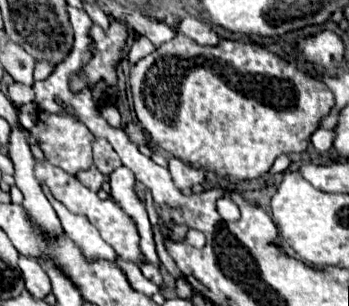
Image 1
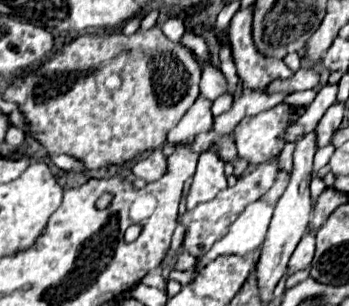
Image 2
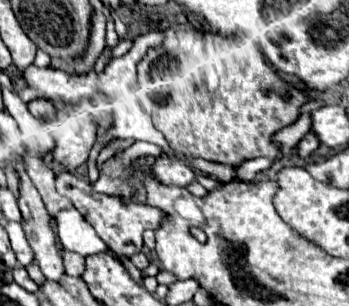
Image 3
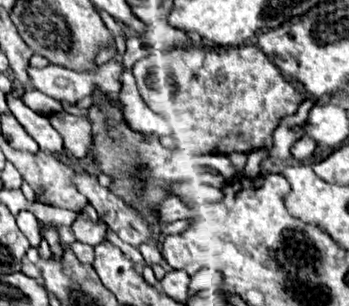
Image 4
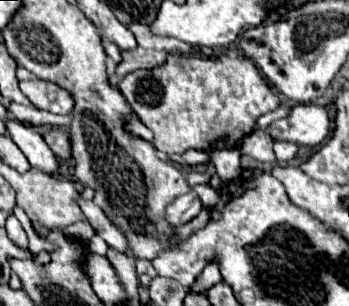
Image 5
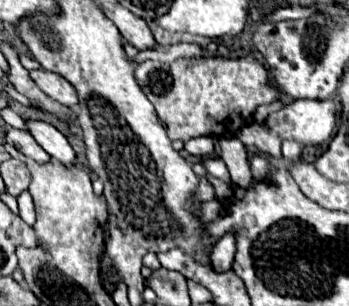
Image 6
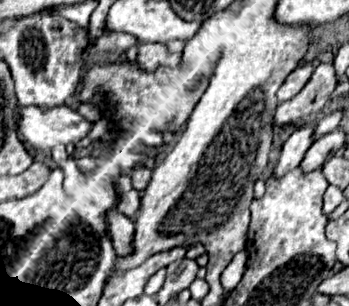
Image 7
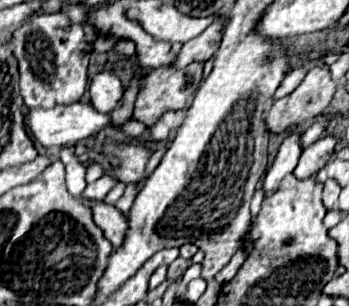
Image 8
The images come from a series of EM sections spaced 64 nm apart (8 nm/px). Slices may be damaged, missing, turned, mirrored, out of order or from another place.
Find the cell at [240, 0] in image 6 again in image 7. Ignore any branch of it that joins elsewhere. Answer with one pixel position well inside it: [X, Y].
[151, 21]

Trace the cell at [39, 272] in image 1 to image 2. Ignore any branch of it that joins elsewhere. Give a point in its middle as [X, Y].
[303, 256]

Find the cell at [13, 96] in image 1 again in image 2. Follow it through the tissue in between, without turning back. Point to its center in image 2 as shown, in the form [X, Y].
[303, 79]

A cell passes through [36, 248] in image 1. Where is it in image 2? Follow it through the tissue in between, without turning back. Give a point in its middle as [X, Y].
[330, 201]

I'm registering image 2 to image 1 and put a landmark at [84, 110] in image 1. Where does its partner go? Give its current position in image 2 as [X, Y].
[246, 101]

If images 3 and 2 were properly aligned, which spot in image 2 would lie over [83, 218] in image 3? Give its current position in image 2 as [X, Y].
[242, 215]

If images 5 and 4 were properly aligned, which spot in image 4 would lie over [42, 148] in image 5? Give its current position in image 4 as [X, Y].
[53, 134]

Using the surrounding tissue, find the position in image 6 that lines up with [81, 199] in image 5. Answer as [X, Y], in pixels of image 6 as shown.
[94, 188]

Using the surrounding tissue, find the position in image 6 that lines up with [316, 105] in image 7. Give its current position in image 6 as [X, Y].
[35, 109]

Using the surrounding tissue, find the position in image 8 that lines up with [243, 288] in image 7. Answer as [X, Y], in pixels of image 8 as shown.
[236, 290]

